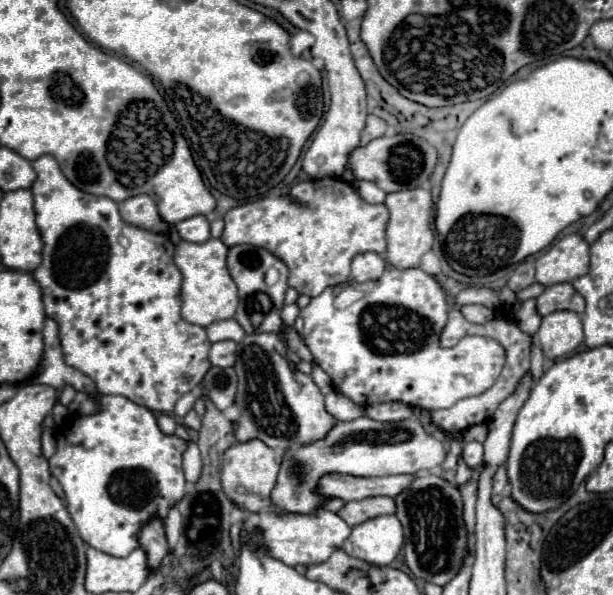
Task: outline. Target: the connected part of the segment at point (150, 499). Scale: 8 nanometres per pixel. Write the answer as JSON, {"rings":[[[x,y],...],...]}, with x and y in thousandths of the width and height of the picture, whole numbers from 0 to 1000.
{"rings":[[[163,666],[153,696],[117,703],[91,736],[95,756],[78,773],[82,797],[108,830],[111,861],[134,908],[157,924],[209,934],[228,918],[225,897],[235,881],[248,871],[268,874],[300,837],[297,763],[307,739],[268,729],[254,696],[206,666]]]}

